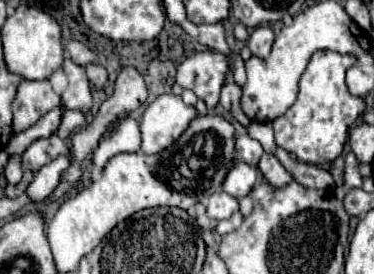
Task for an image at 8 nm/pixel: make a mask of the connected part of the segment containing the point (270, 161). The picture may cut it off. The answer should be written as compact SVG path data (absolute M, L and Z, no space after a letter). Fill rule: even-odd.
M263 154L259 160L259 170L273 188L283 188L293 182L291 172L277 160L275 154Z

